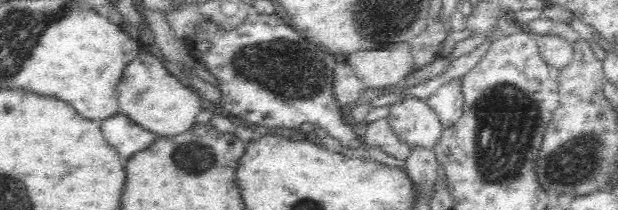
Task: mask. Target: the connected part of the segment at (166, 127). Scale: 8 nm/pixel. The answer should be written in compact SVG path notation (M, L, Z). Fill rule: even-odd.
M148 53L139 54L126 68L118 85L120 113L140 126L151 130L158 138L174 138L190 130L202 112L200 96L176 72Z

